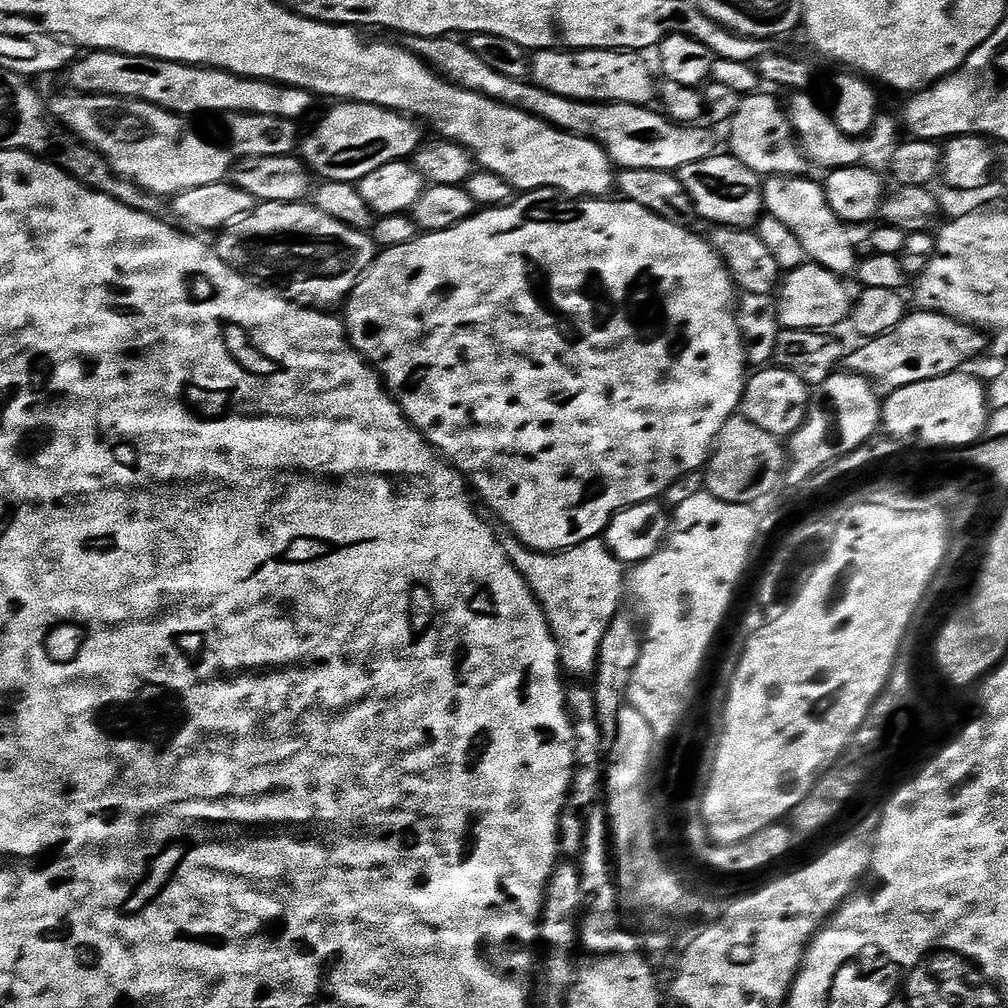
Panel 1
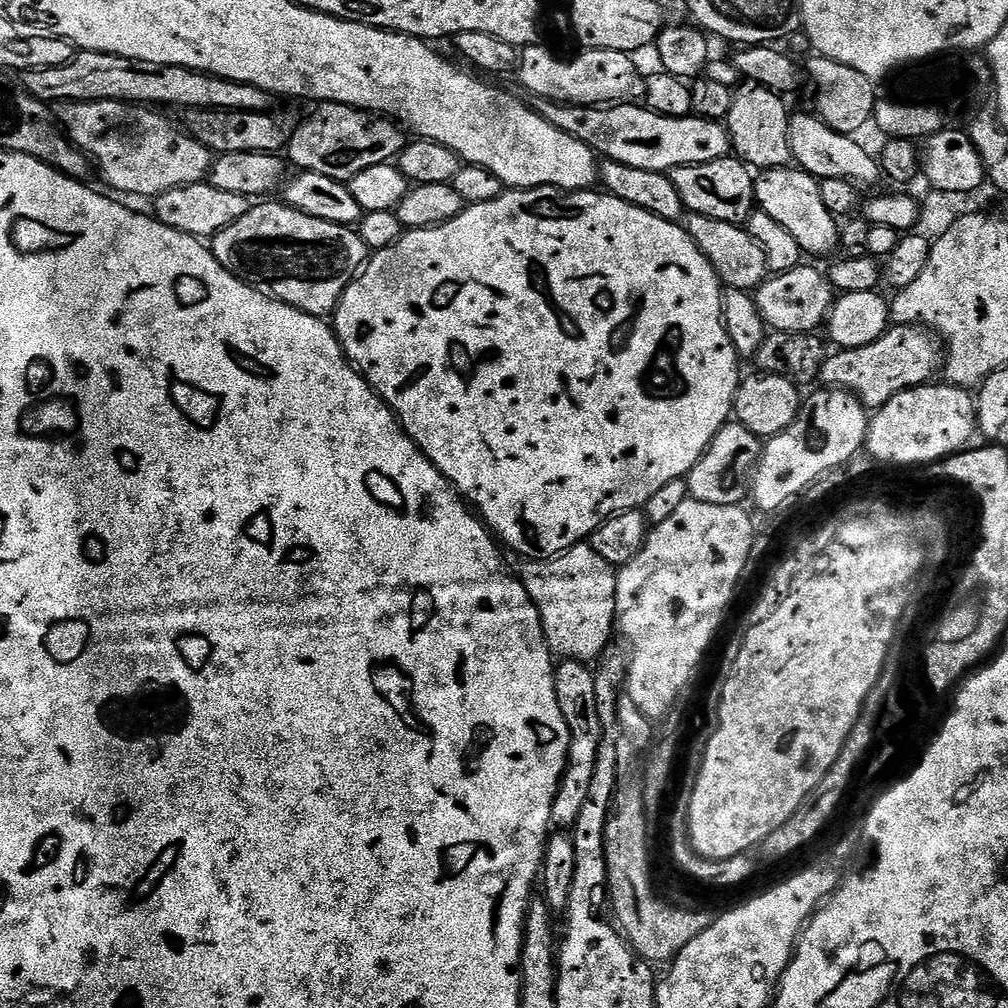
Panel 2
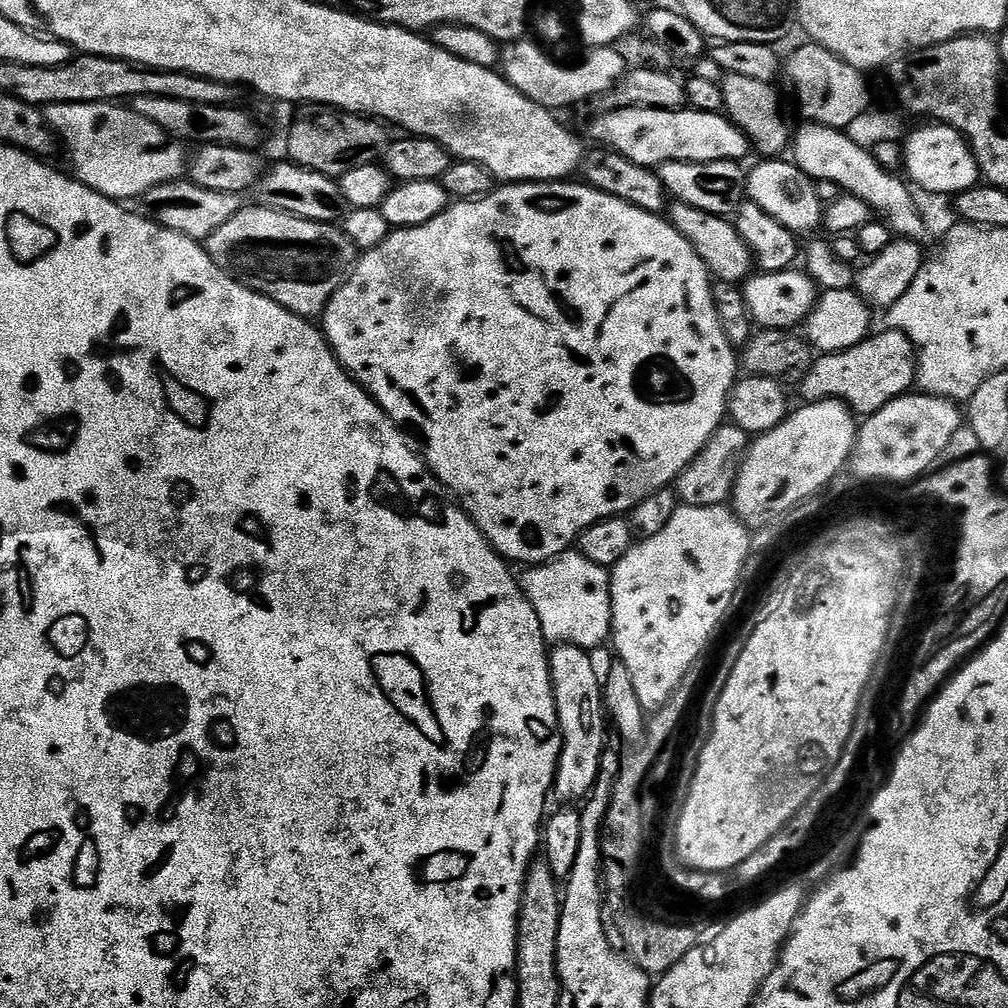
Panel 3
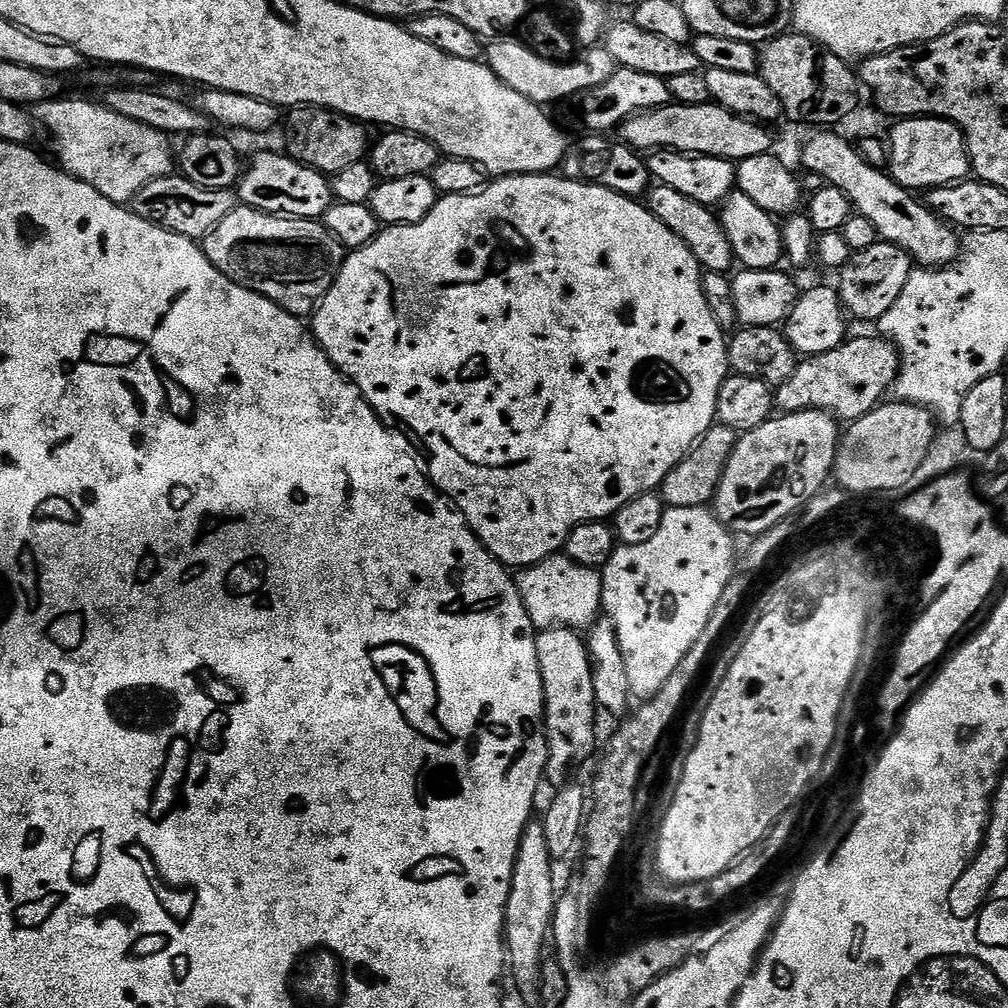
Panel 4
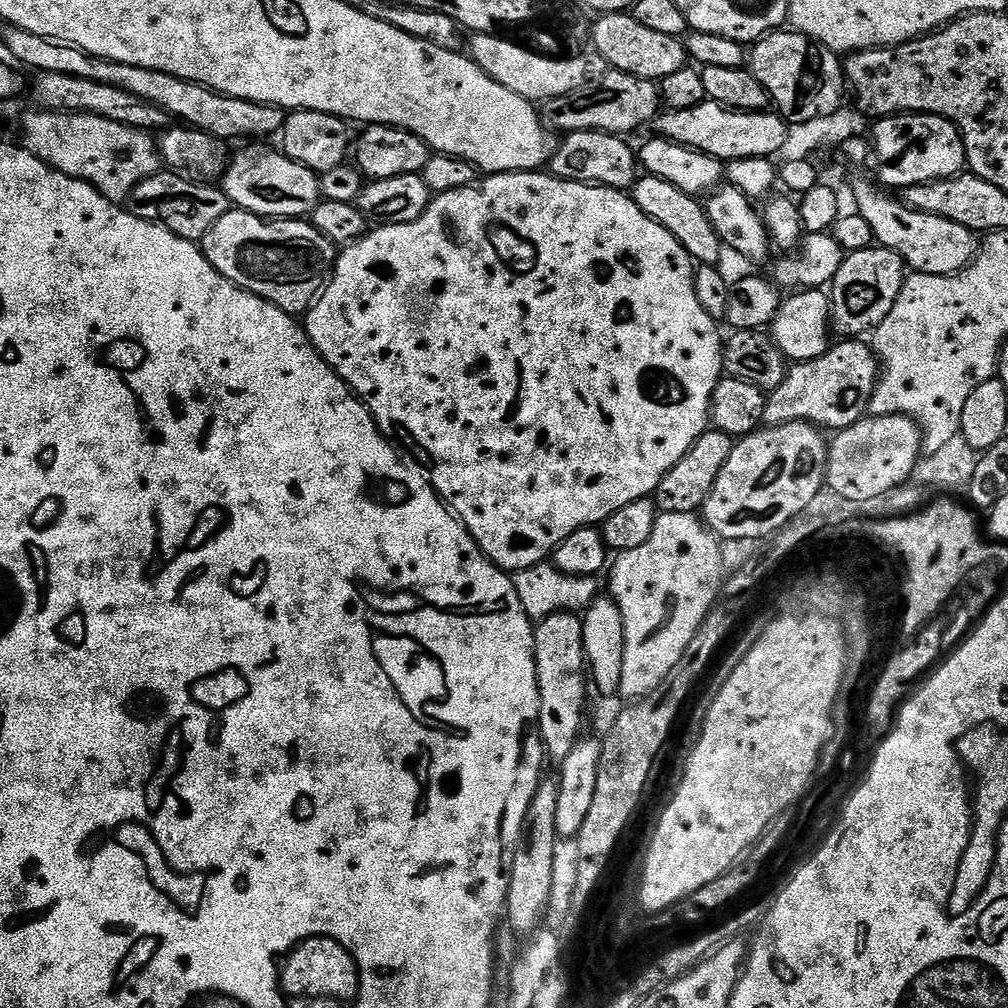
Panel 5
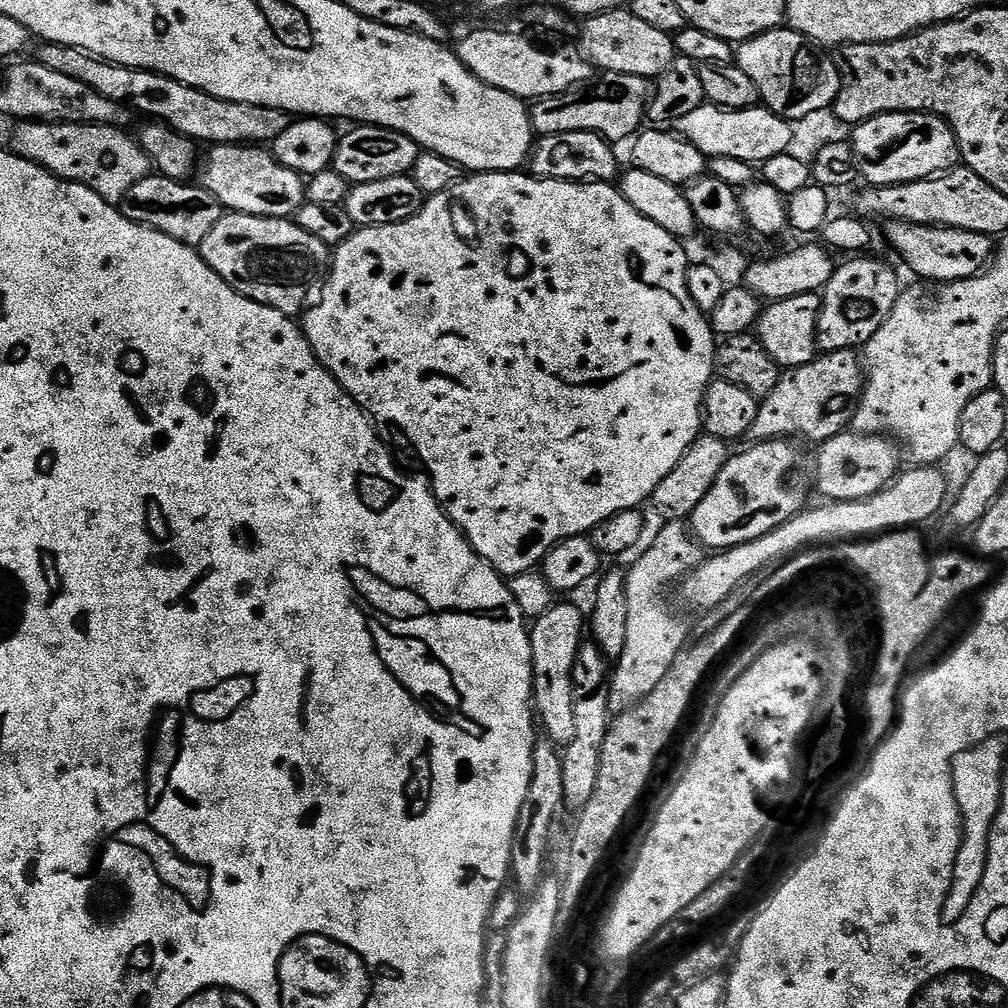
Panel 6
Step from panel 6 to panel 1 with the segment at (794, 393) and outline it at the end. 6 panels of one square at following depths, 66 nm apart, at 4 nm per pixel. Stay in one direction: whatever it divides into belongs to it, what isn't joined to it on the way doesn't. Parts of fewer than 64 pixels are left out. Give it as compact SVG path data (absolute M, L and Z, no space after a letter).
M912 310L905 315L902 322L898 322L898 326L894 326L894 330L865 339L861 344L864 344L861 348L856 348L853 352L851 349L845 355L843 367L856 376L865 376L877 389L889 393L902 386L914 386L914 382L926 382L930 378L942 378L951 372L961 371L968 366L964 364L970 363L975 356L989 349L990 340L981 329L975 328L972 324L964 324L953 316L944 316L940 312Z

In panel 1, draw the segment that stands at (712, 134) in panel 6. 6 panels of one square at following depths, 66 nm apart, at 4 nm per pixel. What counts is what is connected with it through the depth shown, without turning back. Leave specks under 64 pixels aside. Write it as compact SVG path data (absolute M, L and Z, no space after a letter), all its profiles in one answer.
M414 36L407 41L406 47L409 52L420 57L433 72L443 76L450 83L471 92L488 96L491 100L497 100L499 104L509 104L511 108L517 108L542 122L546 122L551 128L569 132L578 138L594 141L617 169L662 170L663 172L679 173L681 168L690 166L690 162L702 162L707 156L713 155L717 151L711 127L708 129L700 124L675 124L659 111L656 111L657 113L651 112L653 110L651 107L639 104L594 104L591 100L575 100L574 98L562 98L562 94L550 94L550 90L533 84L527 79L506 78L506 74L498 74L498 70L490 70L490 66L486 66L486 62L482 62L463 39L452 36L439 36L438 38Z

